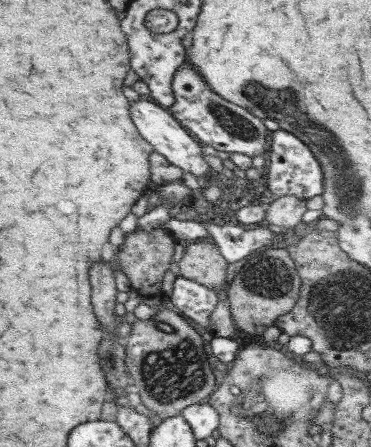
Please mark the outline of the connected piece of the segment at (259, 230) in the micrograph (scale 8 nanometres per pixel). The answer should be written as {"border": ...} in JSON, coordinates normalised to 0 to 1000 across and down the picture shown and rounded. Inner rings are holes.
{"border":[[[553,485],[536,488],[536,494],[558,508],[563,537],[593,555],[596,566],[620,586],[650,584],[704,553],[763,539],[763,528],[749,521],[749,512],[720,499],[660,510],[644,506],[644,499],[582,503],[563,499],[563,490]]]}

